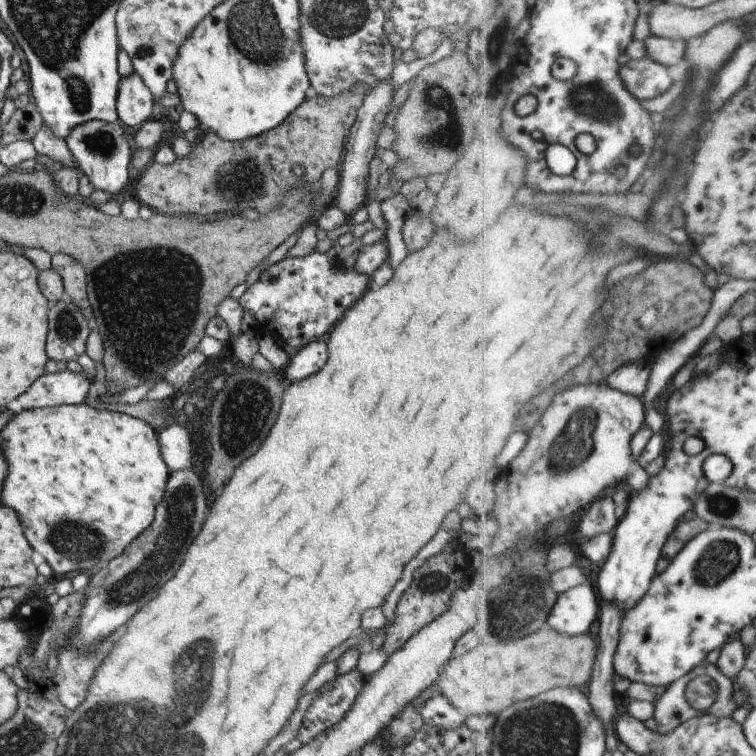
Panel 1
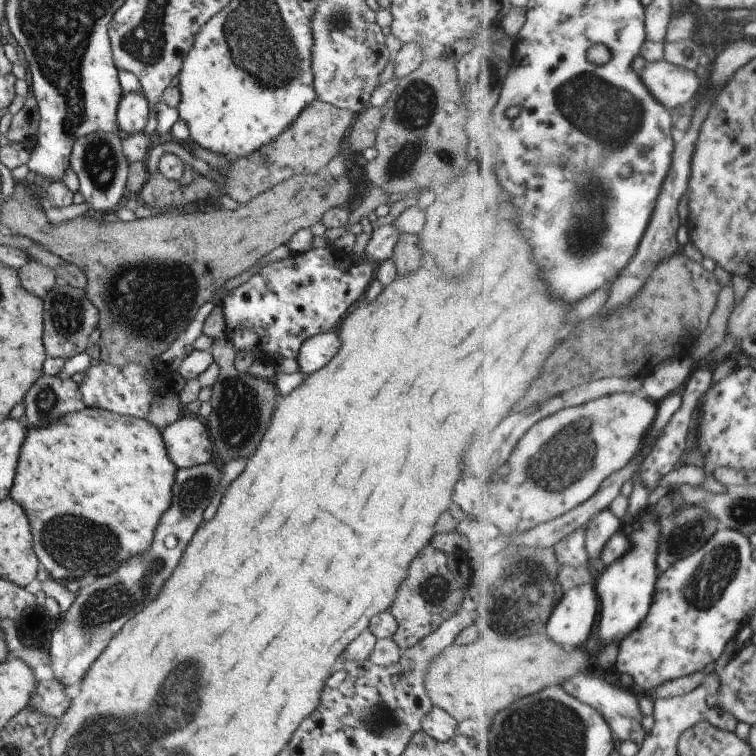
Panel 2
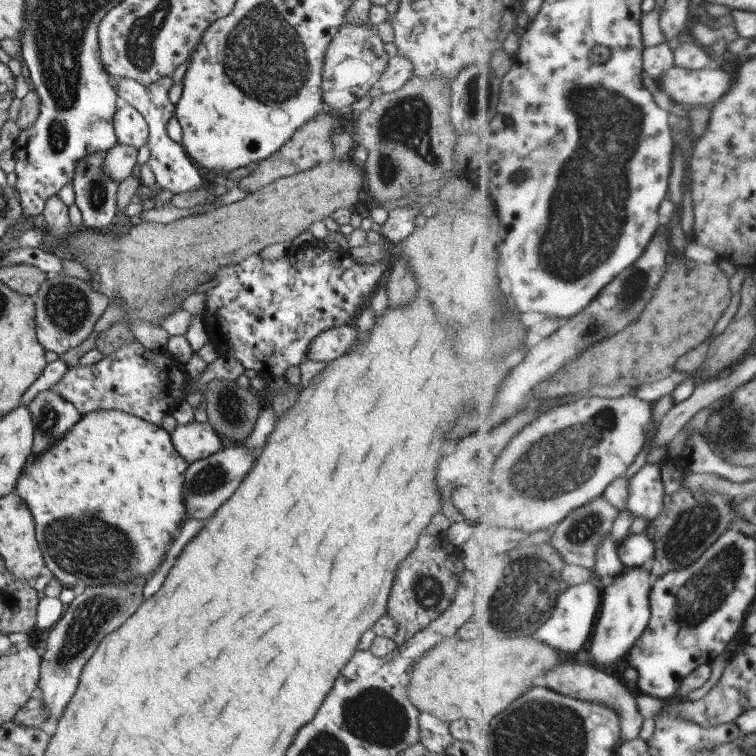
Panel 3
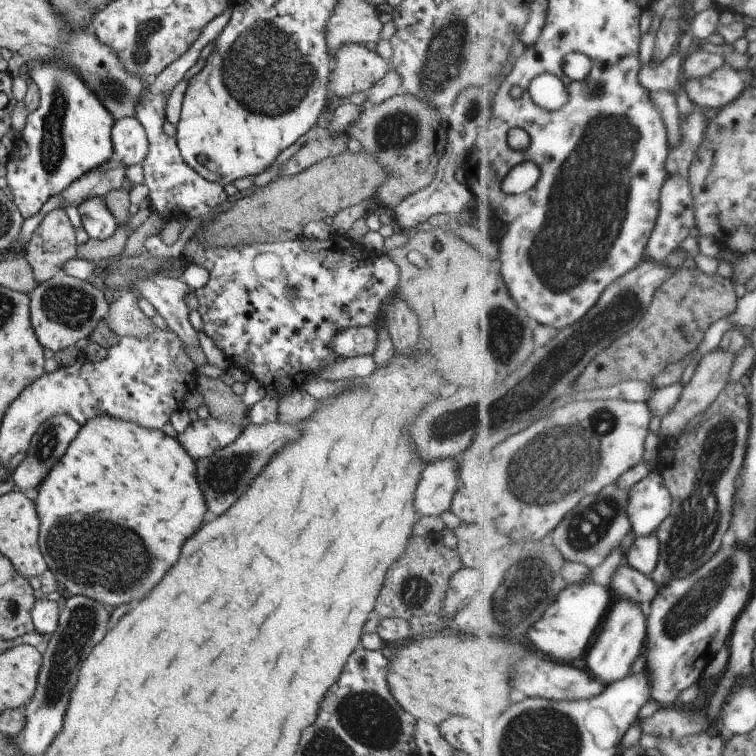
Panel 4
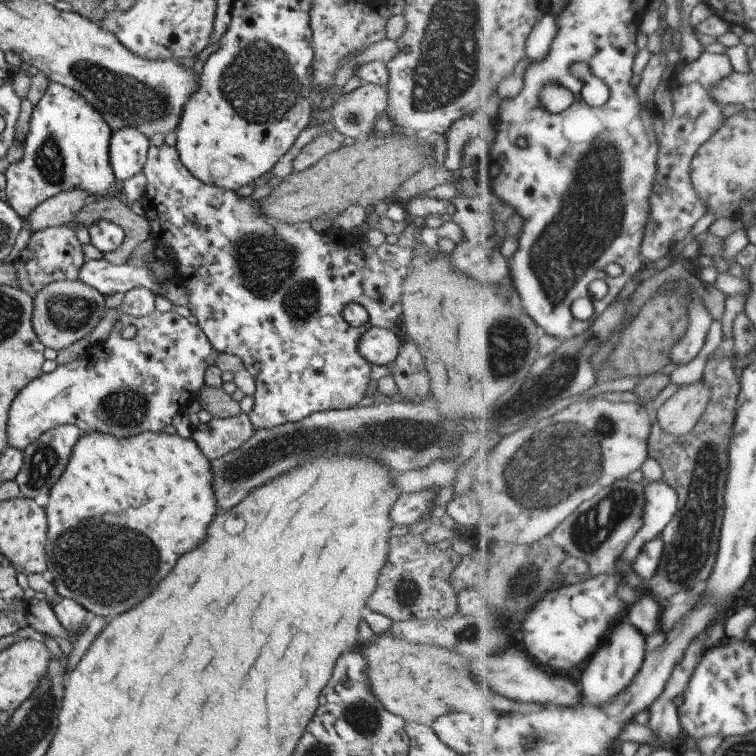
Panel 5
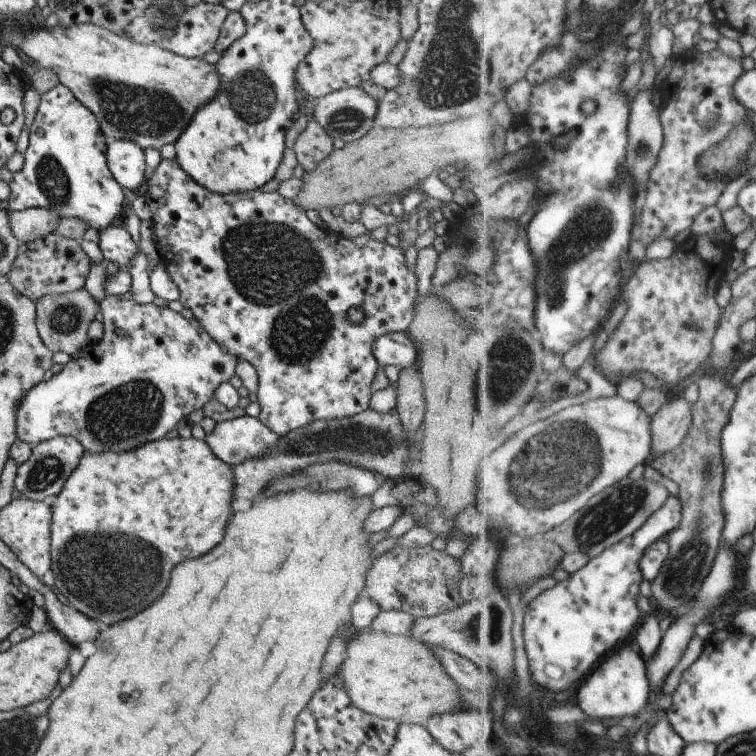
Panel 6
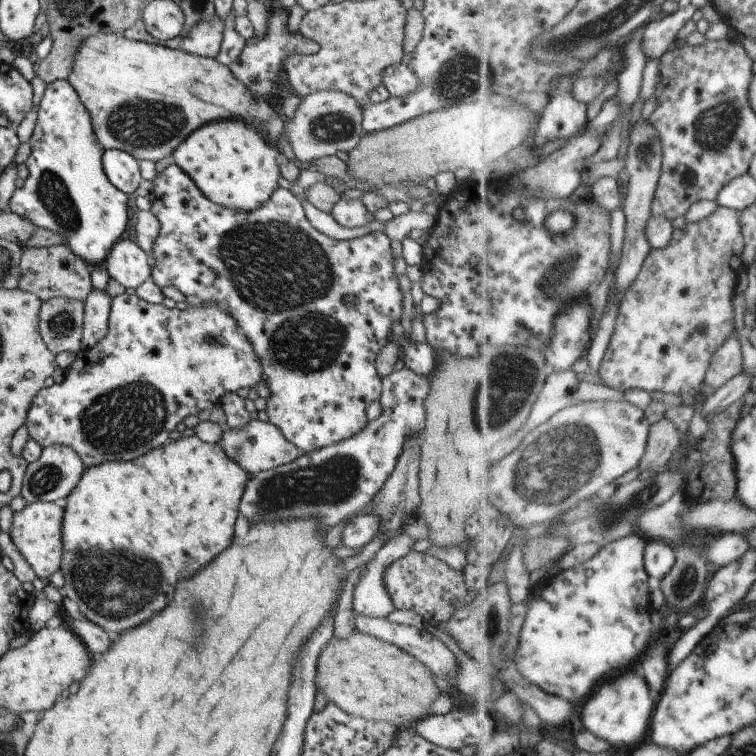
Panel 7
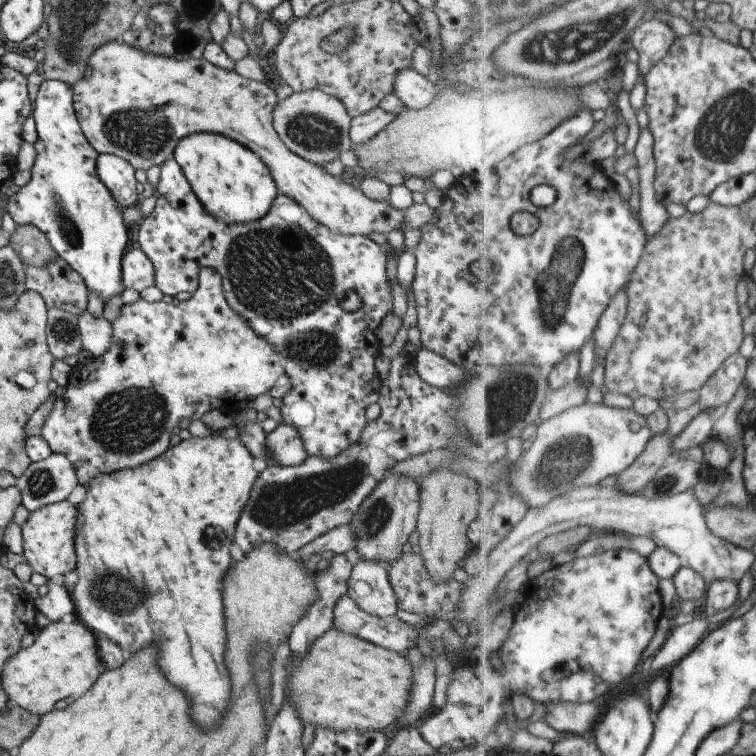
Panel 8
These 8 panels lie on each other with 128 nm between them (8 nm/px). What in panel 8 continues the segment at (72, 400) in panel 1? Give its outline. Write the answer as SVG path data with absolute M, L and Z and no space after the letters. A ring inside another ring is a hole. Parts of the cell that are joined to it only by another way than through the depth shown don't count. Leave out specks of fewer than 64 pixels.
M53 452L45 460L31 463L18 477L16 487L21 493L21 504L34 513L44 506L67 501L78 484L68 458Z

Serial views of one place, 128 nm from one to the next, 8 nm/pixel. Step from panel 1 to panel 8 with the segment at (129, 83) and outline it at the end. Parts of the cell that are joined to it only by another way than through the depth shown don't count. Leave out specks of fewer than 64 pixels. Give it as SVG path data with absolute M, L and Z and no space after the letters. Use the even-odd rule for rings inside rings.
M98 153L96 171L120 209L139 204L141 197L136 188L135 169L127 161L109 153Z

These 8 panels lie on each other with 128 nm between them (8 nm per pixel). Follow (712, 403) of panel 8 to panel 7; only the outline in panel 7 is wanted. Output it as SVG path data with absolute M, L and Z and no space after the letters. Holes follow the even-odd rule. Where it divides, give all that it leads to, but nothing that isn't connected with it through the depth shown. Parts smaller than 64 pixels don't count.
M736 332L713 359L706 383L718 390L744 372L745 357Z

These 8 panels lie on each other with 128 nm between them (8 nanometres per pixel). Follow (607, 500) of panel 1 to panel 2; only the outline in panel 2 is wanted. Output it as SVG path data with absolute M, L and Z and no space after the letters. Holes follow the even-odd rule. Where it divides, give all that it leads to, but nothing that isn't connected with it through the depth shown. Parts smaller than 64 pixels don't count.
M609 506L602 510L589 522L588 527L588 550L590 551L593 568L598 568L604 572L607 568L600 560L600 554L608 546L610 540L623 528L621 518L618 518Z

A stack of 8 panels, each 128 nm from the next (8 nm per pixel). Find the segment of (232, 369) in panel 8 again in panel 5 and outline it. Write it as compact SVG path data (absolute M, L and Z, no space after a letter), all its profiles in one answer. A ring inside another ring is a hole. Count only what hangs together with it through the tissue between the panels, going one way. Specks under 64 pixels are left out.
M155 310L155 312L152 312L152 314L146 317L132 317L127 313L122 314L122 316L116 320L116 324L114 324L114 328L112 328L110 336L108 336L108 339L104 343L99 346L96 344L92 345L88 348L86 354L76 358L74 362L70 362L70 364L62 364L62 366L58 366L54 372L50 372L50 374L42 374L40 377L32 380L27 386L24 386L24 389L16 396L16 398L14 398L11 410L9 411L9 422L7 425L9 447L24 451L30 444L32 444L32 442L35 442L38 438L40 438L42 434L48 433L48 430L56 429L58 426L65 425L76 426L76 429L79 429L82 434L91 434L97 431L104 435L111 435L116 439L126 439L146 432L162 433L166 426L172 425L173 418L176 415L186 411L190 403L198 398L205 384L207 371L211 367L216 366L216 361L220 355L221 354L212 347L212 344L210 344L207 340L207 337L198 325L192 326L186 318L179 316L173 311L162 314ZM129 324L132 324L137 328L137 334L134 338L132 338L132 340L124 340L121 336L121 331Z

